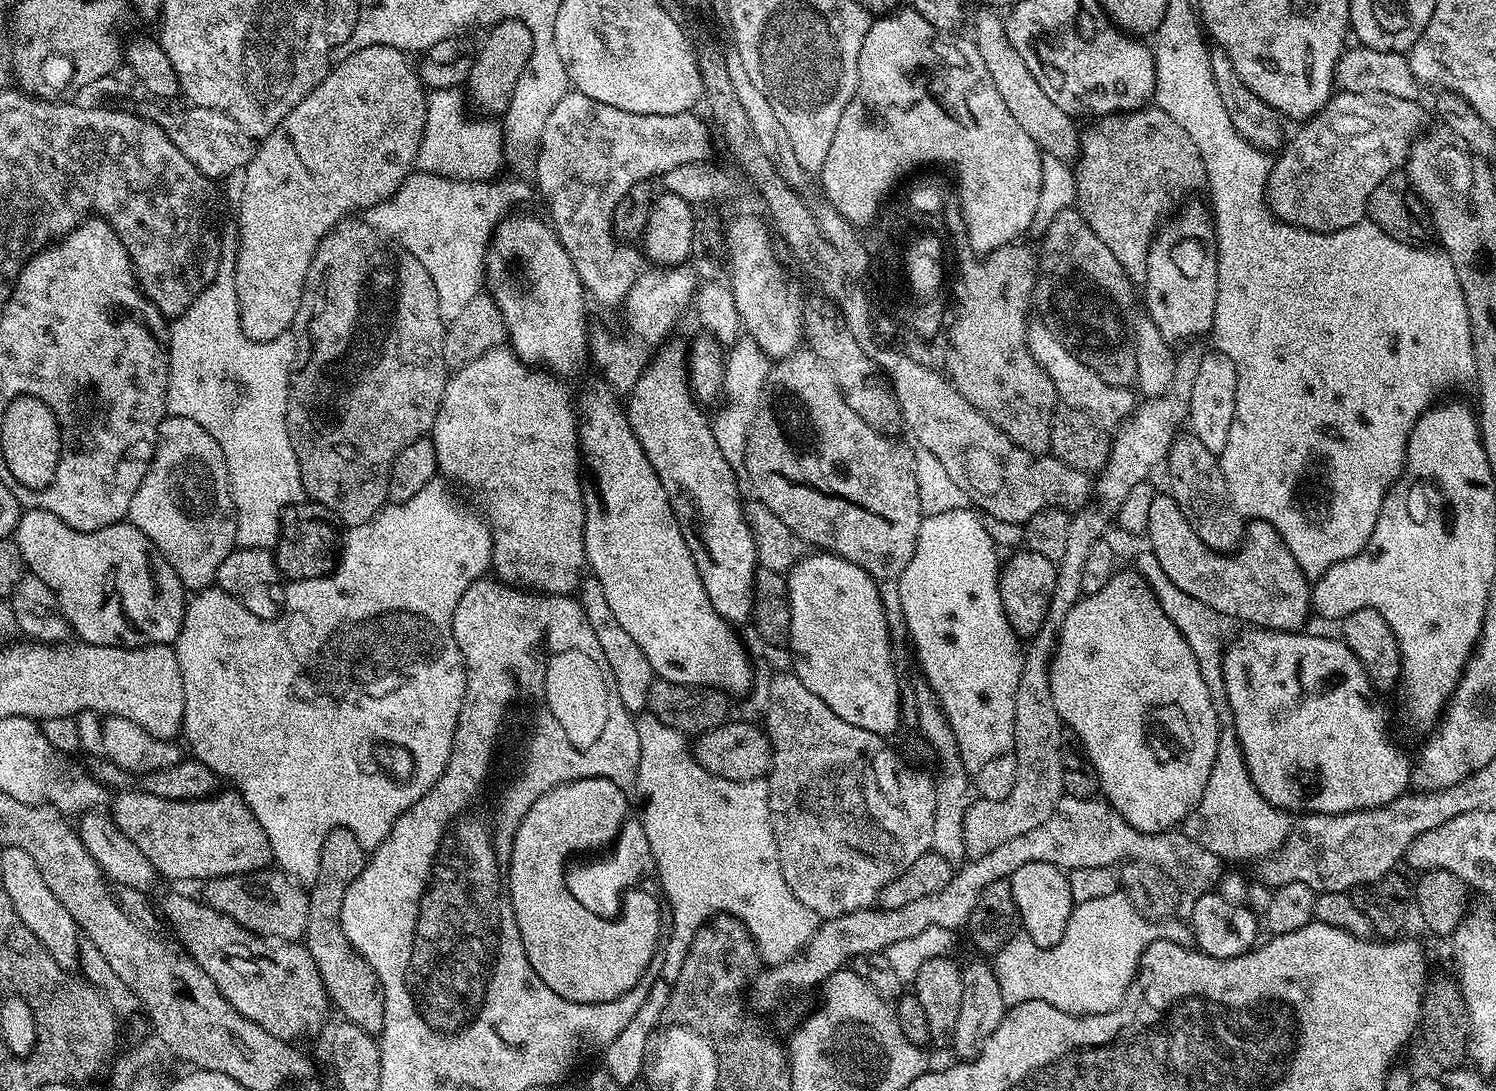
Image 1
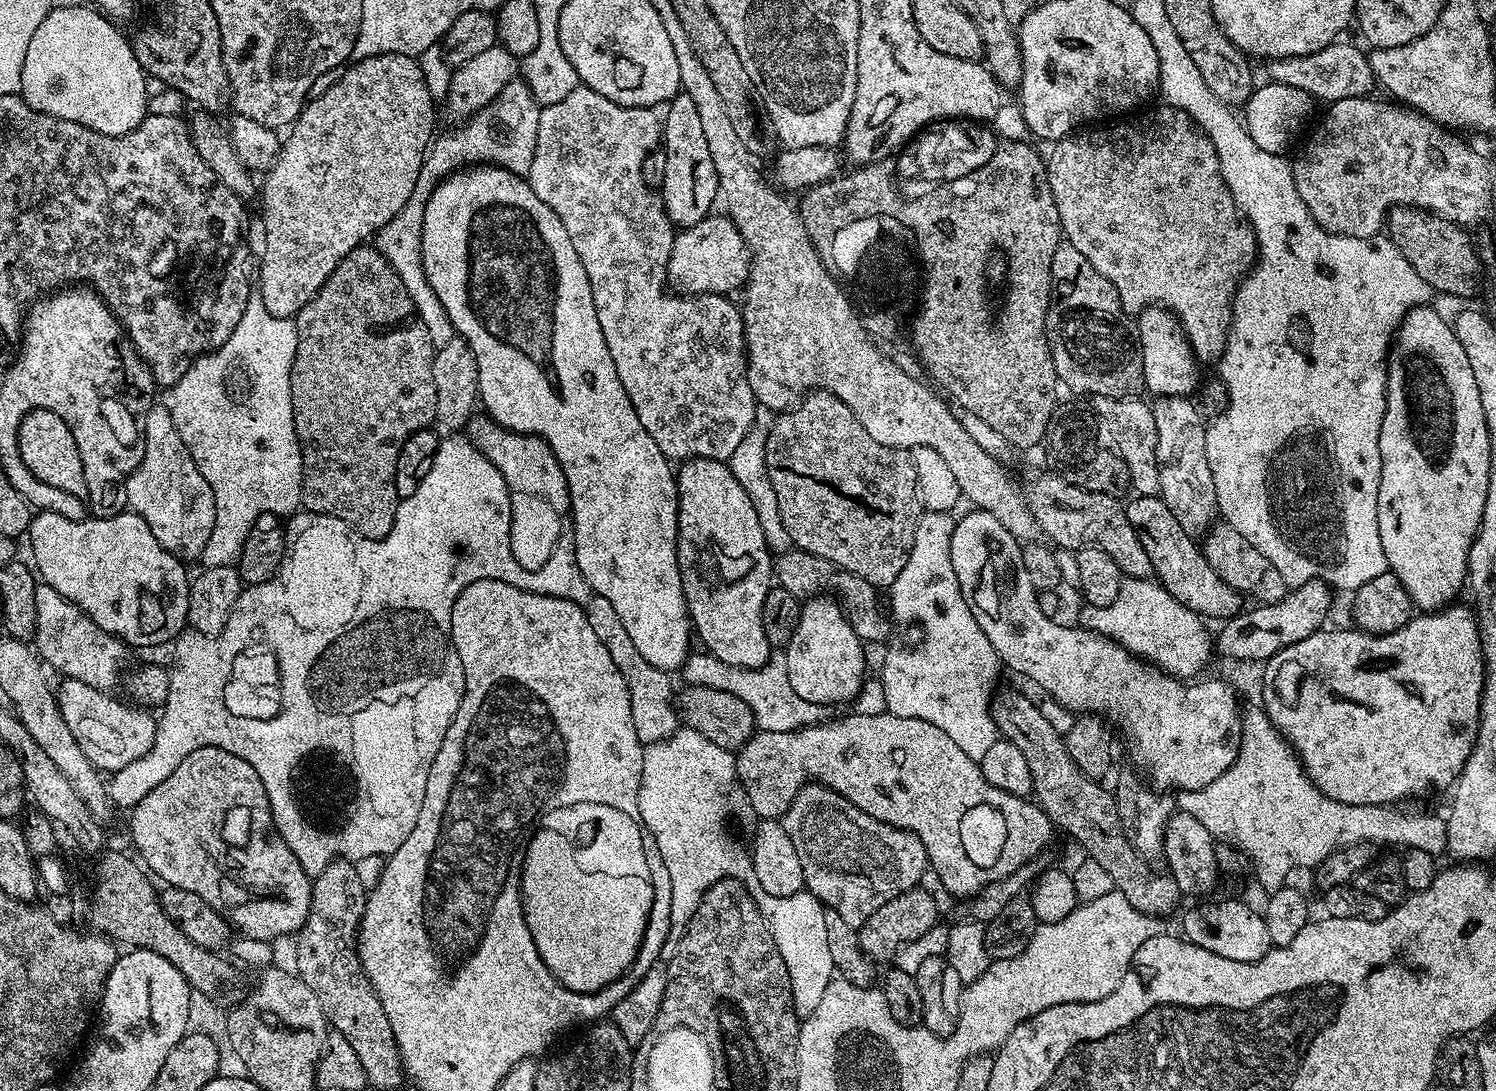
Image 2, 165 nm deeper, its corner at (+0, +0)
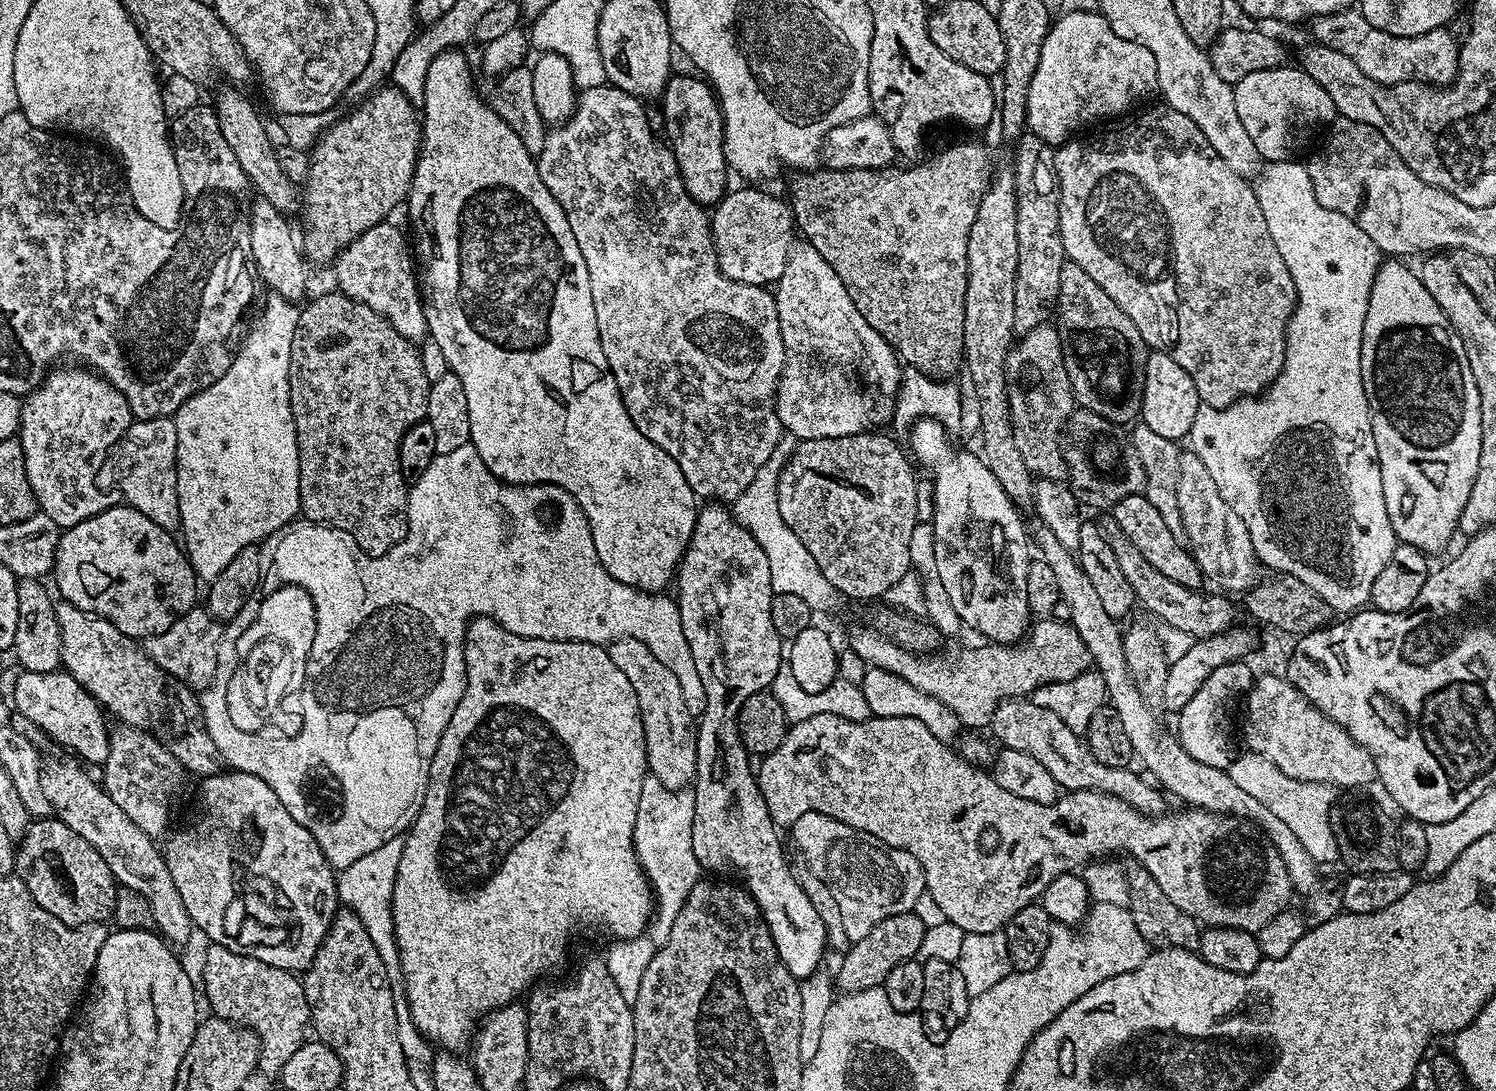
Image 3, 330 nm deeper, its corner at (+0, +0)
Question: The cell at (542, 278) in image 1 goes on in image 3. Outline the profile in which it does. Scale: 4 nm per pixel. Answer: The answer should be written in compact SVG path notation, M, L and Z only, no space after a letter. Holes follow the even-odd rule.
M449 50L449 51L446 51L446 52L443 52L443 53L442 53L442 54L438 54L438 58L434 58L434 62L430 62L430 70L426 70L426 90L425 90L425 91L424 91L424 102L423 102L423 105L422 105L422 139L421 139L421 142L420 142L420 154L419 154L419 156L418 156L418 158L417 158L417 162L416 162L416 169L415 169L415 170L414 170L414 172L413 172L413 180L412 180L412 185L411 185L411 186L410 186L410 190L409 190L409 191L408 191L408 198L407 198L407 201L406 201L406 209L407 209L407 208L408 208L408 212L409 212L409 214L410 214L410 215L412 215L412 224L413 224L413 226L414 226L414 227L416 227L416 236L417 236L417 238L418 238L418 239L420 239L420 258L419 258L419 254L418 254L418 260L419 260L419 263L420 263L420 260L421 260L421 262L422 262L422 263L424 263L424 272L423 272L423 268L422 268L422 303L423 303L423 305L424 305L424 313L425 313L425 314L426 314L426 322L427 322L427 323L428 323L428 336L429 336L429 337L430 337L430 338L431 338L431 340L433 340L433 342L434 342L434 343L436 343L436 345L437 345L437 346L438 346L438 350L442 350L442 358L446 358L446 362L447 362L447 363L448 363L448 370L449 370L449 372L453 372L453 374L454 374L454 375L456 375L456 376L457 376L457 377L458 377L458 378L459 378L459 379L460 379L460 381L462 381L462 386L463 386L463 387L464 387L464 388L465 388L465 390L466 390L466 410L470 410L470 443L471 443L471 444L472 444L472 445L473 445L473 446L474 446L474 450L478 450L478 458L482 458L482 462L486 462L486 470L490 470L490 474L494 474L494 478L498 478L498 479L499 479L499 480L501 480L501 482L503 482L503 484L550 484L550 485L552 485L552 487L553 487L553 489L556 489L556 490L563 490L563 491L564 491L564 492L565 492L565 493L567 493L567 495L569 495L569 496L571 496L571 497L572 497L572 499L573 499L573 500L575 500L575 502L576 502L576 505L578 505L578 506L579 506L579 508L580 508L580 509L582 509L582 510L583 510L583 511L584 511L584 513L585 513L585 514L586 514L586 518L587 518L587 519L588 519L588 521L589 521L589 522L590 522L590 534L594 534L594 550L598 550L598 558L599 558L599 559L600 559L600 561L601 561L601 562L602 562L602 566L606 566L606 570L607 570L607 571L608 571L608 572L609 572L609 574L610 574L610 575L611 575L611 576L613 576L613 577L614 577L614 578L618 578L618 582L626 582L626 583L627 583L627 584L628 584L628 585L630 585L630 586L631 586L631 587L632 587L632 588L637 588L637 589L638 589L638 590L642 590L642 591L643 591L643 592L651 592L651 593L653 593L653 594L656 594L656 593L659 593L659 592L660 592L660 591L661 591L661 590L664 590L664 589L667 589L667 588L664 588L664 587L666 587L666 586L667 586L667 584L668 584L668 587L669 587L669 585L671 585L671 584L672 584L672 583L673 583L673 580L674 580L674 577L675 577L675 575L676 575L676 573L677 573L677 571L678 571L678 569L679 569L679 567L680 567L680 560L681 560L681 558L683 558L683 556L684 556L684 551L686 551L686 549L688 549L688 543L689 543L689 542L690 542L690 538L691 538L691 537L692 537L692 531L693 531L693 530L694 530L694 526L695 526L695 525L696 525L696 513L697 513L697 511L698 511L698 497L697 497L697 494L696 494L696 491L695 491L695 490L693 490L693 488L692 488L692 487L691 487L691 486L690 486L690 482L686 482L686 474L682 474L682 466L678 466L678 462L674 462L674 458L670 458L670 454L666 454L666 450L662 450L662 446L654 446L654 442L650 442L650 438L646 438L646 434L642 434L642 430L638 430L638 426L634 426L634 418L630 418L630 414L629 414L629 413L628 413L628 411L627 411L627 410L626 410L626 406L625 406L625 405L624 405L624 403L623 403L623 402L622 402L622 394L621 394L621 393L620 393L620 391L619 391L619 390L618 390L618 382L617 382L617 381L616 381L616 379L615 379L615 378L614 378L614 374L613 374L613 373L612 373L612 371L611 371L611 370L610 370L610 362L606 362L606 354L602 354L602 342L601 342L601 341L600 341L600 339L599 339L599 338L598 338L598 318L594 318L594 298L593 298L593 297L592 297L592 295L591 295L591 294L590 294L590 274L589 274L589 273L588 273L588 271L587 271L587 270L586 270L586 258L582 258L582 250L578 250L578 241L576 241L576 239L574 239L574 230L570 230L570 222L566 222L566 214L565 214L565 213L564 213L564 211L563 211L563 210L562 210L562 206L558 206L558 198L554 198L554 194L550 194L550 190L546 190L546 182L542 182L542 178L541 178L541 177L540 177L540 175L539 175L539 174L538 174L538 166L537 166L537 165L536 165L536 157L534 157L534 156L531 156L531 154L530 154L530 153L529 153L529 152L528 152L528 148L527 148L527 147L526 147L526 146L522 146L522 138L518 138L518 134L514 134L514 130L510 130L510 126L506 126L506 122L502 122L502 118L501 118L501 117L500 117L500 115L498 115L498 113L497 113L497 112L495 112L495 111L494 111L494 110L493 110L493 108L492 108L492 106L491 106L491 103L489 103L489 101L488 101L488 100L487 100L487 99L485 99L485 97L484 97L484 100L483 100L483 98L482 98L482 97L480 97L480 96L479 96L479 94L478 94L478 93L476 93L476 88L475 88L475 86L474 86L474 85L472 85L472 68L471 68L471 66L470 66L470 65L468 65L468 60L467 60L467 58L466 58L466 57L464 57L464 56L463 56L463 54L462 54L462 53L463 53L463 51L460 51L460 50Z

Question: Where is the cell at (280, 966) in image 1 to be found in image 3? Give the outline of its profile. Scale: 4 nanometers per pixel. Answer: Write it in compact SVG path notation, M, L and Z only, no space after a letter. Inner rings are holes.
M36 818L31 823L18 841L14 872L30 890L34 902L71 928L107 921L114 910L118 883L98 850L59 818ZM59 868L68 888L56 873Z

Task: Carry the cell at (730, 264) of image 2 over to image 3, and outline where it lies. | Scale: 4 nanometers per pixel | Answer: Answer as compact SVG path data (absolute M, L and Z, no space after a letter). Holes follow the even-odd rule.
M744 186L748 188L740 188L735 192L735 190L729 191L725 195L724 199L720 201L719 204L715 205L714 211L710 216L710 223L712 225L712 241L716 247L716 257L718 258L718 266L720 267L720 272L726 274L726 278L734 278L738 282L743 284L758 284L761 286L772 286L775 285L776 281L779 280L782 270L786 270L786 258L788 257L788 252L791 250L794 243L794 237L792 237L792 232L794 236L794 221L792 218L791 207L783 199L780 200L776 196L771 196L768 192L759 192L759 187L756 186Z

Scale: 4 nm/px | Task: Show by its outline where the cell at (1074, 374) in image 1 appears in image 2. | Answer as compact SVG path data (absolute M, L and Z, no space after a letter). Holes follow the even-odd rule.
M1097 396L1091 401L1090 408L1099 417L1096 420L1096 434L1100 437L1100 441L1111 452L1120 456L1122 462L1126 462L1131 491L1141 496L1159 496L1160 479L1156 465L1158 430L1154 430L1154 414L1151 403L1147 399L1145 401L1140 399Z

